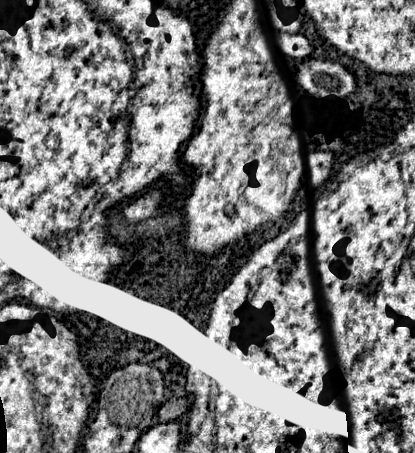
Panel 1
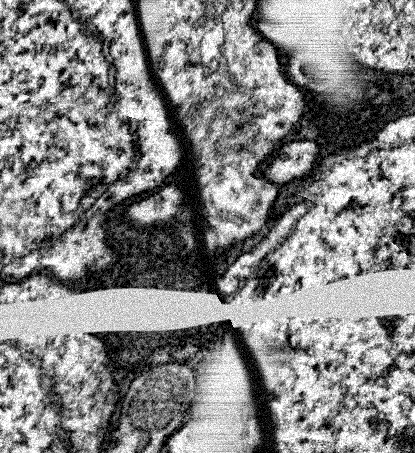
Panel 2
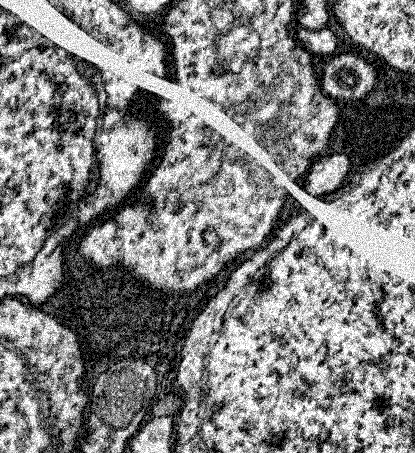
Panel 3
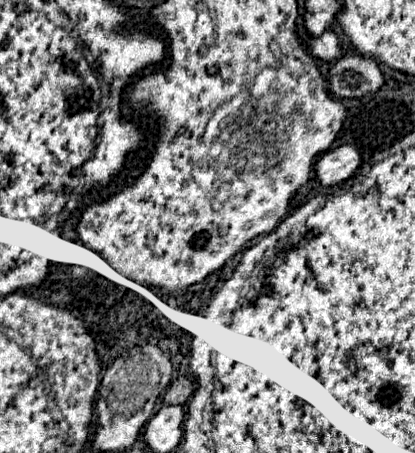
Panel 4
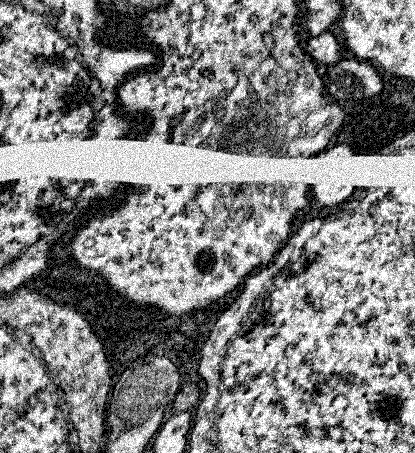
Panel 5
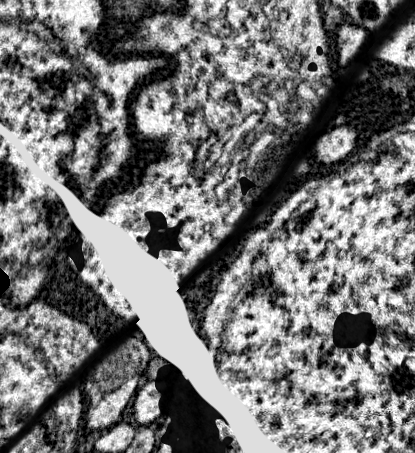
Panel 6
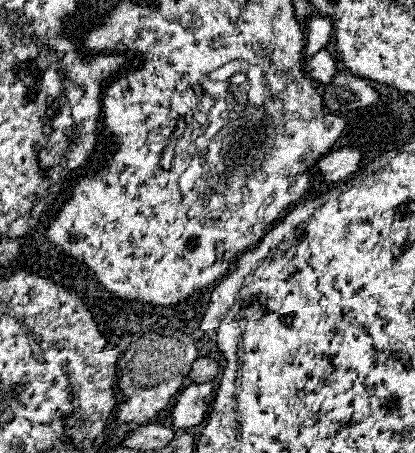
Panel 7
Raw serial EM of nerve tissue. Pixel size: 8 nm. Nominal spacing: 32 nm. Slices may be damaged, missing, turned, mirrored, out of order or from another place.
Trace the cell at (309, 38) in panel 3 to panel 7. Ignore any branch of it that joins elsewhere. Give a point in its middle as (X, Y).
(323, 67)

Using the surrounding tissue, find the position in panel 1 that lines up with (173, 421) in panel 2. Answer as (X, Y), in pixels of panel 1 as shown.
(146, 419)

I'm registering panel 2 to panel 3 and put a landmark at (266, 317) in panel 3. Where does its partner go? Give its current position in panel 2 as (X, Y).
(267, 328)

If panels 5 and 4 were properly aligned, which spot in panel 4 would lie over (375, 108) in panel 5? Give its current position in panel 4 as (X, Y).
(381, 104)

